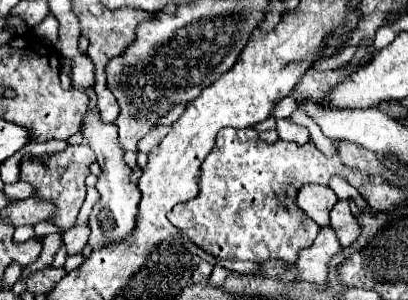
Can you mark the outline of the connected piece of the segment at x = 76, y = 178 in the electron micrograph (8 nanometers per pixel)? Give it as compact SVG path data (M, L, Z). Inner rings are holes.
M82 143L82 145L74 145L74 147L66 147L62 153L56 153L52 157L40 157L38 161L30 161L30 159L24 159L22 161L22 175L20 179L22 181L28 181L36 187L36 193L34 197L38 199L50 199L56 203L58 211L56 211L56 217L52 219L56 225L60 225L64 231L68 231L74 221L76 221L76 215L82 207L82 201L86 197L86 185L84 185L84 179L88 175L88 163L94 163L94 151Z

